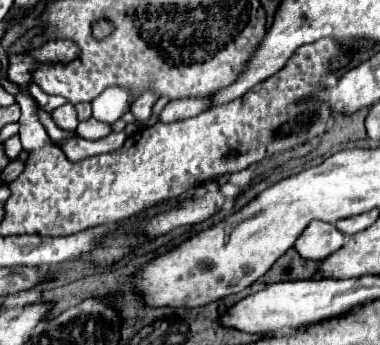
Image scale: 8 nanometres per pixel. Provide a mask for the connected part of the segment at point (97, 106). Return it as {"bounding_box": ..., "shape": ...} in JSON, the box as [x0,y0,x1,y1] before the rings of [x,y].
{"bounding_box":[91,87,129,123],"shape":[[[107,87],[99,97],[91,101],[92,117],[103,123],[115,123],[125,111],[129,111],[129,91],[121,87]]]}

